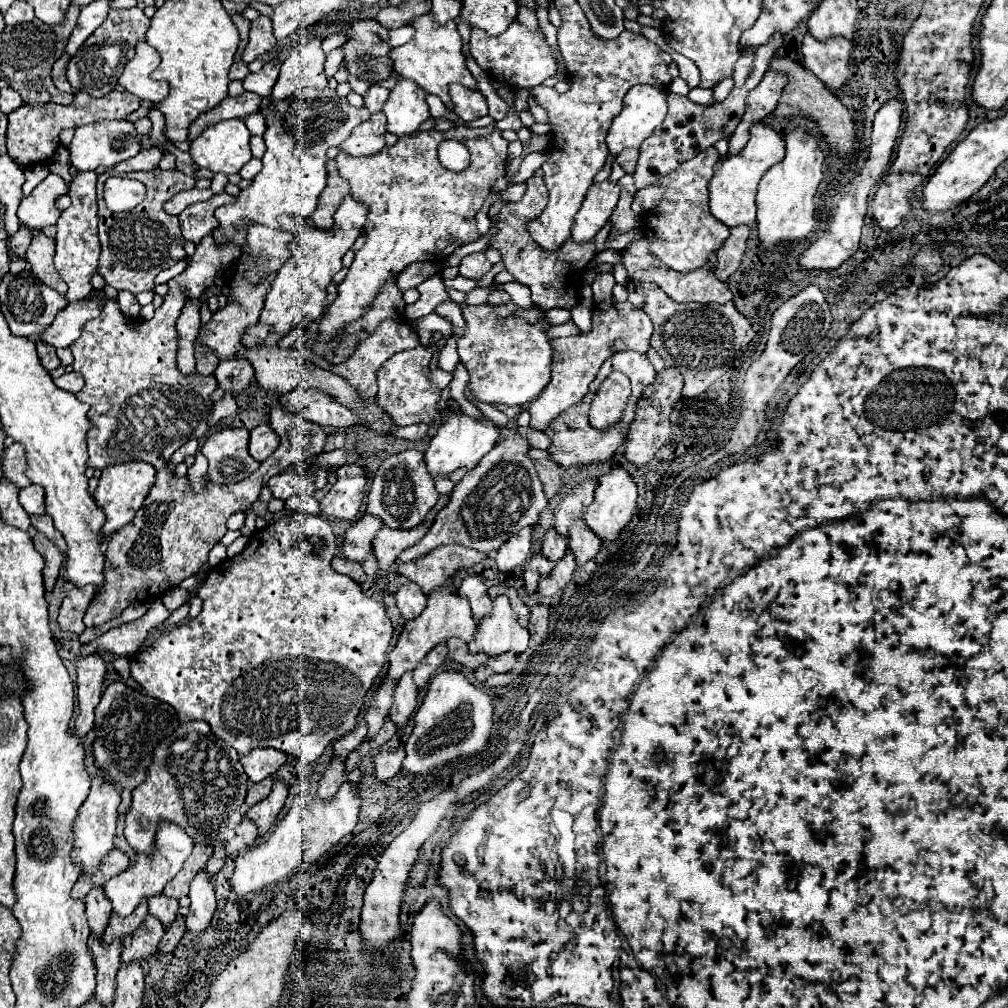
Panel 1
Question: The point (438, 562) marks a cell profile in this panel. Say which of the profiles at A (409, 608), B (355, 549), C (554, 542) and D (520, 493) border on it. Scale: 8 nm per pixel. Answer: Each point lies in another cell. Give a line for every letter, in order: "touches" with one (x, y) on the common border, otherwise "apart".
A: touches (418, 585)
B: apart
C: apart
D: touches (445, 544)

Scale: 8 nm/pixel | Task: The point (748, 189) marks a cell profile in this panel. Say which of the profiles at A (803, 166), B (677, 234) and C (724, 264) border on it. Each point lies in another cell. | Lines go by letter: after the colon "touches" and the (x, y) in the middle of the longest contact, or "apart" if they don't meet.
A: touches (762, 176)
B: touches (708, 197)
C: touches (741, 223)

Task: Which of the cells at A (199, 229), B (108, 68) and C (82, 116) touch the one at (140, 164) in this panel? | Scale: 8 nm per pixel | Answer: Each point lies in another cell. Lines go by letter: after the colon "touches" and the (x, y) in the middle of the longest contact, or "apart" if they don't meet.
A: apart
B: apart
C: apart

